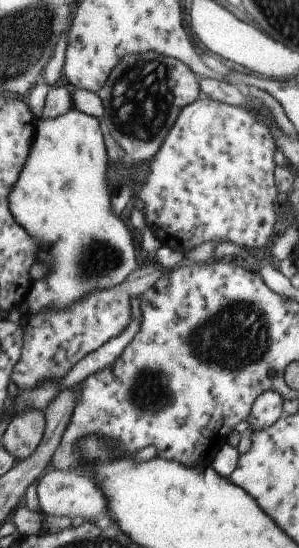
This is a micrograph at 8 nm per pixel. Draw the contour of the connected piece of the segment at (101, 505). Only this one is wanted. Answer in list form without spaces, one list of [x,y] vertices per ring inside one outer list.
[[[47,467],[46,471],[36,480],[36,502],[42,516],[82,516],[84,520],[100,518],[108,512],[108,500],[96,486],[96,482],[84,474],[76,474],[70,469],[54,469]]]

